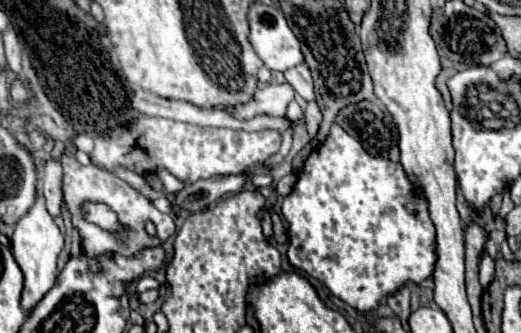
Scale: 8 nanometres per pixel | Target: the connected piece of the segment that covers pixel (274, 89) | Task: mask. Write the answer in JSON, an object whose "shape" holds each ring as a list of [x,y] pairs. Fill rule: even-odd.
{"shape":[[[269,83],[263,89],[257,89],[255,97],[235,109],[229,109],[239,119],[251,119],[253,115],[267,113],[267,115],[279,115],[283,117],[287,111],[287,105],[295,99],[295,89],[289,83]]]}

